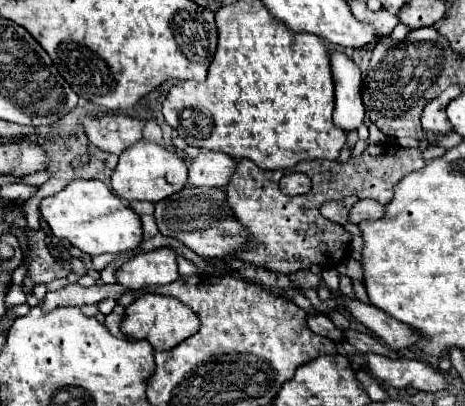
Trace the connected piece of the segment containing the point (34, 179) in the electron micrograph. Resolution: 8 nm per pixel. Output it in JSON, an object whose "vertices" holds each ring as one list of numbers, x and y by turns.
{"vertices":[[39,171,34,174,21,176,20,180,23,184,40,186,50,178,46,171]]}

